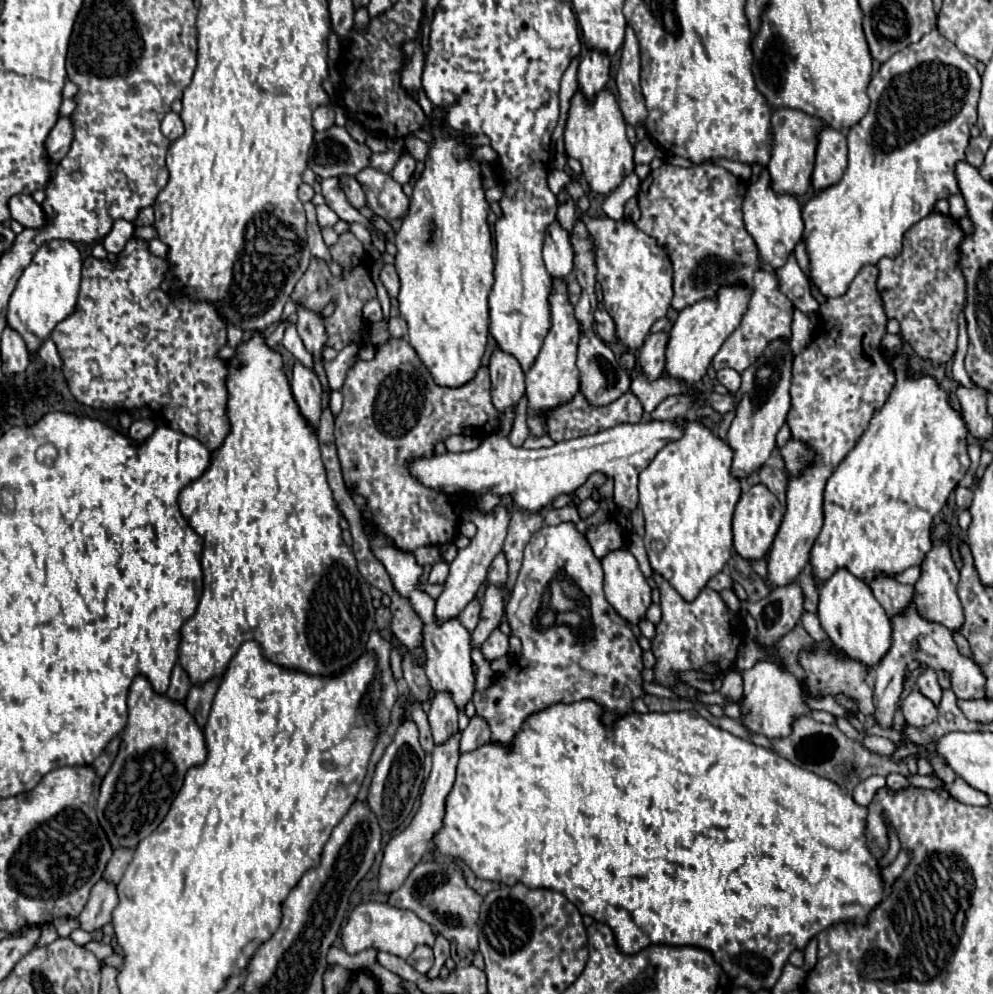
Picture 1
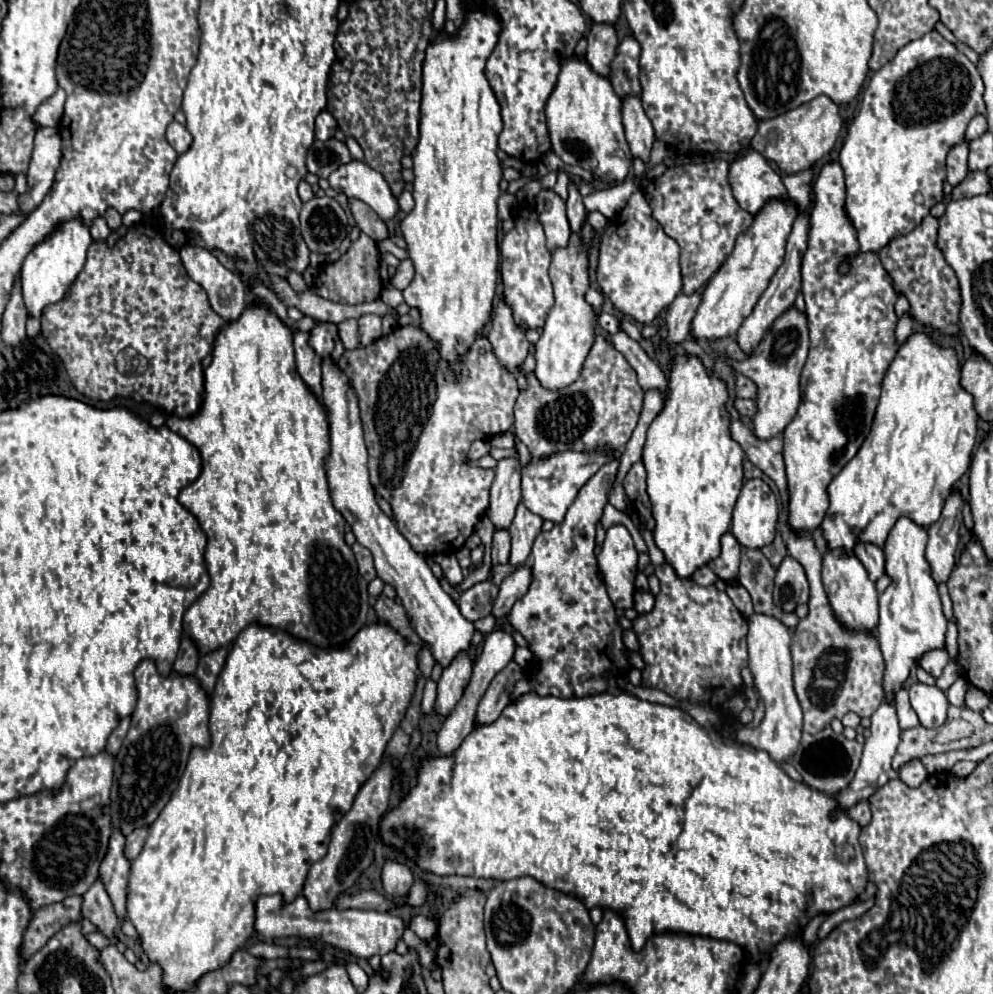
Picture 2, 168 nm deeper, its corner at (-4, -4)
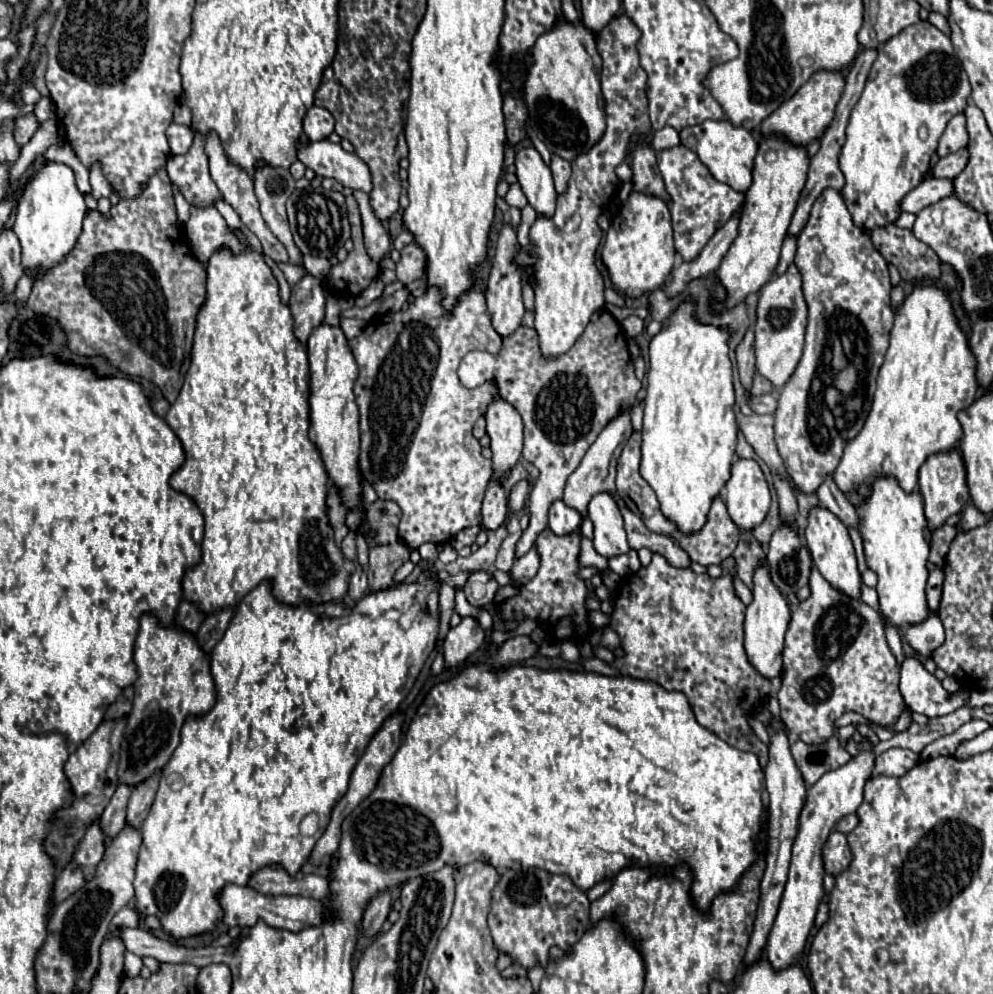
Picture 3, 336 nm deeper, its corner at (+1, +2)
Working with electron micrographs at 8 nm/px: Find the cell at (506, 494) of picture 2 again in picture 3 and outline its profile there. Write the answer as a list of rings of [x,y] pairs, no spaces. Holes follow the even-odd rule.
[[[498,400],[488,406],[486,424],[492,440],[490,448],[496,482],[502,486],[508,470],[512,470],[522,456],[522,418],[508,402]]]

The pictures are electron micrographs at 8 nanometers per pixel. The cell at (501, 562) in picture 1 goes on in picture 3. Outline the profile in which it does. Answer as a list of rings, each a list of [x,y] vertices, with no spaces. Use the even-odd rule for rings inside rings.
[[[492,480],[482,504],[482,518],[484,518],[482,526],[486,530],[498,530],[506,520],[506,512],[508,512],[506,490]]]

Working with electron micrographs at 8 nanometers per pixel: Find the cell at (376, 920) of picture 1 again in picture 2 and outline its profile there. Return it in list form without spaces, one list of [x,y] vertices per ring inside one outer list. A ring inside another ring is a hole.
[[[281,894],[259,896],[255,902],[255,932],[263,938],[289,938],[297,936],[303,940],[321,940],[345,952],[351,952],[357,958],[369,958],[373,954],[383,956],[385,952],[395,950],[395,942],[401,938],[405,924],[401,918],[387,912],[375,910],[319,910],[313,912],[303,894],[293,902],[285,902]]]

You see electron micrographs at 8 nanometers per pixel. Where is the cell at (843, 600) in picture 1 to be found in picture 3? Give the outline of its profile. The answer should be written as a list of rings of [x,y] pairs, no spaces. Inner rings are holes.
[[[814,508],[808,516],[808,526],[806,526],[806,546],[812,554],[812,560],[816,564],[816,568],[820,570],[820,574],[824,576],[824,580],[840,590],[842,594],[850,596],[850,598],[860,598],[860,586],[862,586],[862,576],[858,572],[858,564],[856,564],[856,554],[854,554],[854,546],[848,534],[848,528],[828,510],[824,508]]]

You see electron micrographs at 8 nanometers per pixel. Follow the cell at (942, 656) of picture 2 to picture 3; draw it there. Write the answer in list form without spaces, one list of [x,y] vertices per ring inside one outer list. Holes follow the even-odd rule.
[[[930,614],[930,618],[918,626],[910,626],[906,630],[906,640],[916,650],[916,654],[932,658],[934,650],[944,644],[944,628],[938,616]]]

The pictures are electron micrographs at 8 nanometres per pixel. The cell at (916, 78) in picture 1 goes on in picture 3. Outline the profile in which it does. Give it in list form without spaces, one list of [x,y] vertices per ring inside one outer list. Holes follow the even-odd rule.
[[[920,20],[918,24],[912,24],[878,48],[878,58],[872,64],[864,92],[850,114],[846,142],[840,152],[840,170],[846,178],[842,196],[854,224],[860,230],[872,232],[878,226],[886,226],[898,220],[902,214],[900,202],[926,178],[930,170],[930,158],[938,148],[938,140],[946,124],[952,116],[964,112],[968,98],[968,74],[964,72],[952,42],[930,22]]]

